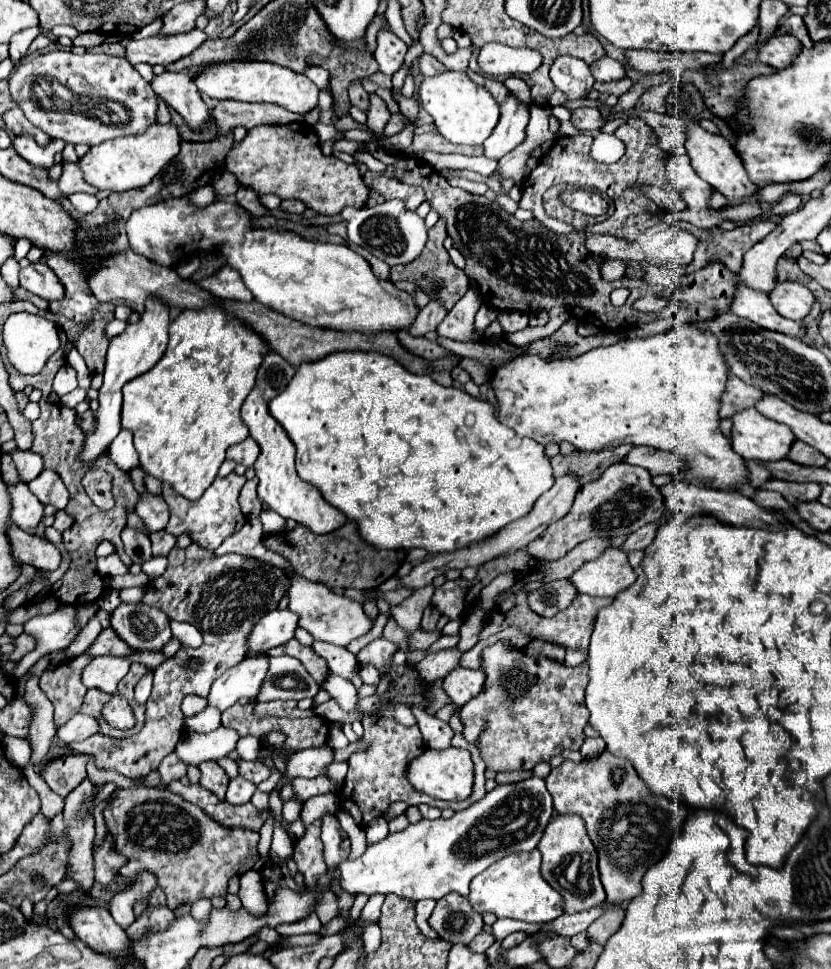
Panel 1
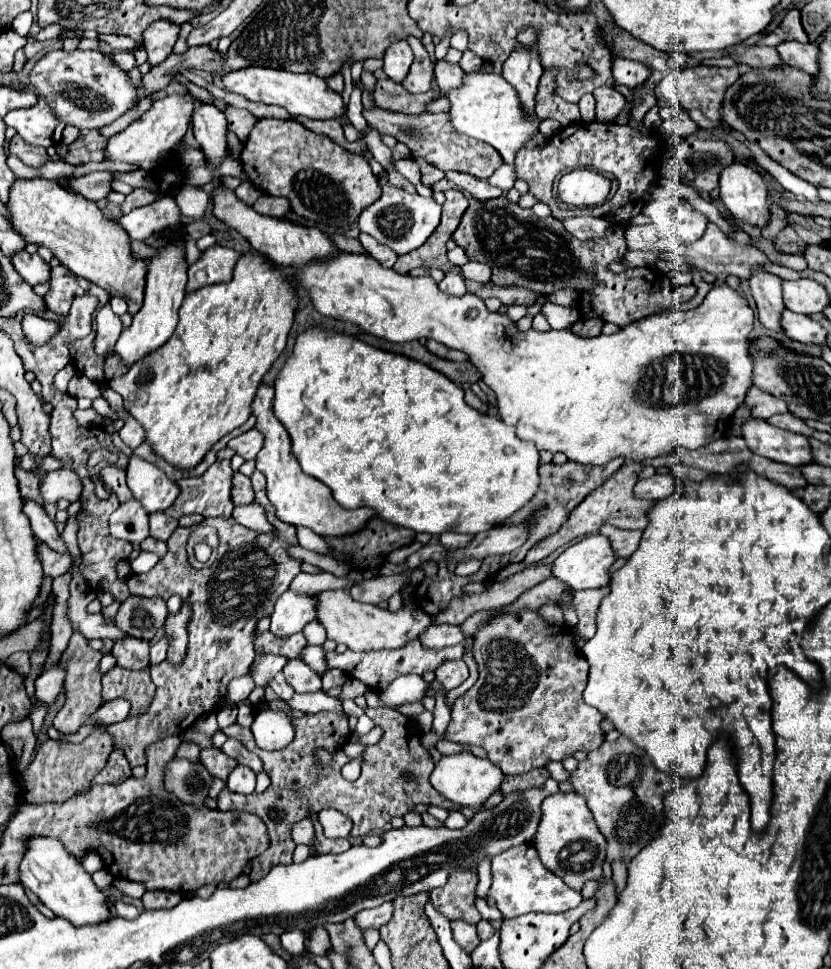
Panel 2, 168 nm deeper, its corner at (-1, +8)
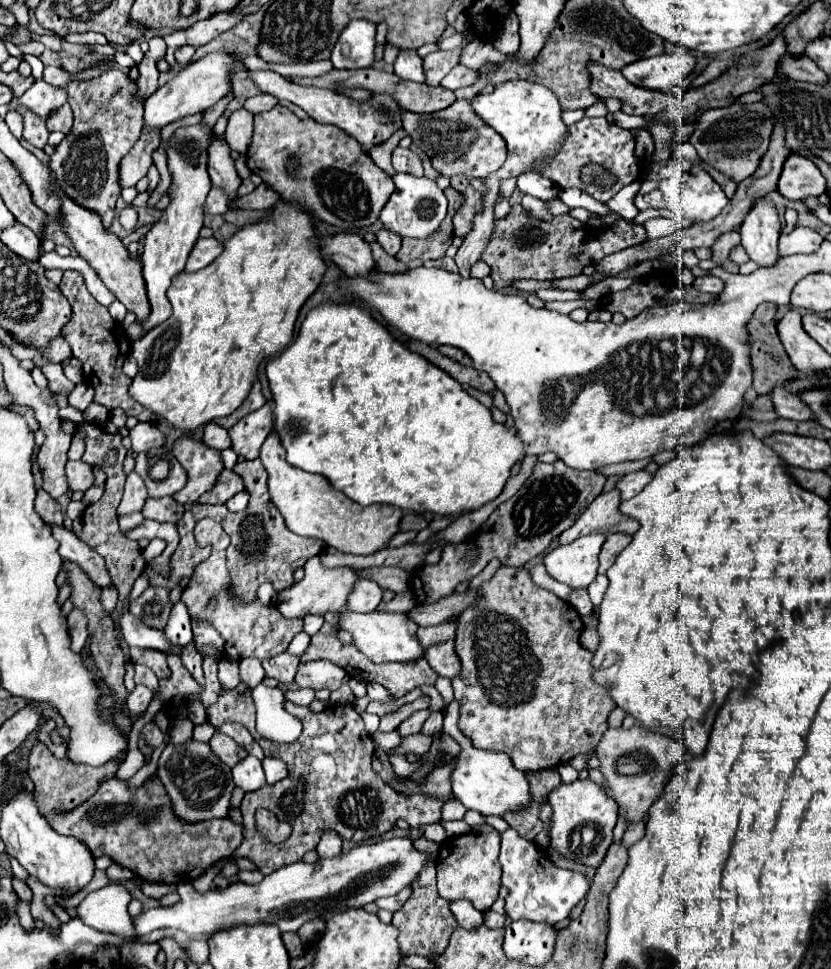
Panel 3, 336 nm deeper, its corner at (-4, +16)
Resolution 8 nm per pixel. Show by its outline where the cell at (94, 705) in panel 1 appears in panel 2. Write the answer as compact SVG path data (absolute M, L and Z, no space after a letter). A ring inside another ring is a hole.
M116 666L106 676L102 676L102 702L116 698L130 700L130 718L142 716L146 708L150 708L154 692L156 688L148 670L126 670Z

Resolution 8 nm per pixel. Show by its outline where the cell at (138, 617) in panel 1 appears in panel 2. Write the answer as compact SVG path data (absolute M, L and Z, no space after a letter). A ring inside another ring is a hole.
M138 598L124 600L116 614L116 624L134 638L150 640L166 622L168 608L162 598Z

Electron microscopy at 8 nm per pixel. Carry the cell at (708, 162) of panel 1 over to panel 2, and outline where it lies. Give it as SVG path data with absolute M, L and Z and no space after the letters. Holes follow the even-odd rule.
M728 164L720 172L720 200L732 212L732 216L746 220L750 224L764 226L770 216L770 206L766 202L768 190L762 176L740 164Z

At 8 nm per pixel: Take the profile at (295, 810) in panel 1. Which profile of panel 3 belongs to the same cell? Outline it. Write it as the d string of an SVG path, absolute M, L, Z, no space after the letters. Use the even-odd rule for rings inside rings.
M325 832L319 846L317 846L317 852L321 858L333 858L333 856L339 856L341 854L341 838L333 832Z

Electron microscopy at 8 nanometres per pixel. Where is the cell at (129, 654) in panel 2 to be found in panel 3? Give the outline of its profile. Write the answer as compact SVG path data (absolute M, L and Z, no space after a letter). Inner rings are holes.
M131 648L131 660L133 664L143 664L151 668L159 678L169 678L169 666L167 666L167 656L157 650L141 650L141 648Z

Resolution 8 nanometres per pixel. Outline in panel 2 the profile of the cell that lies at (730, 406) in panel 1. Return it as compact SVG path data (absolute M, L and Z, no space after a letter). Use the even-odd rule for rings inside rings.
M750 386L744 404L750 408L752 416L760 416L760 418L770 418L772 414L780 414L780 412L788 410L786 402L778 400L776 396L770 396L768 392L764 392L756 386Z

